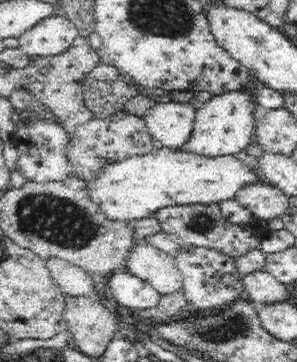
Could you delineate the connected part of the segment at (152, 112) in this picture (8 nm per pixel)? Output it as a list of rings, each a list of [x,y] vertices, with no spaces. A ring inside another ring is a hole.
[[[154,103],[146,110],[143,119],[150,136],[172,149],[181,146],[190,136],[195,109],[186,103]]]

